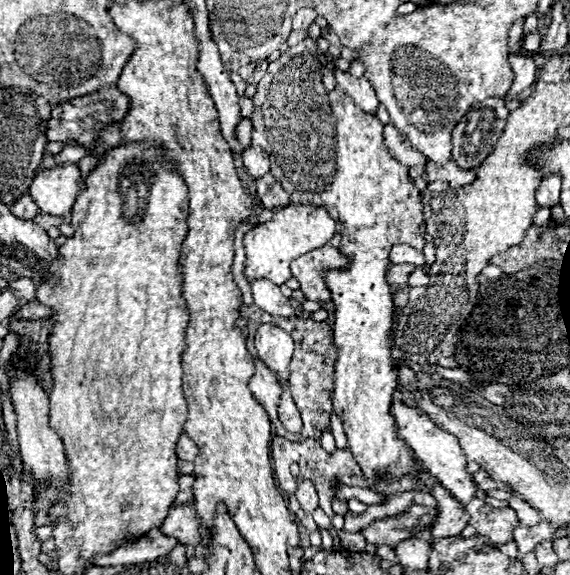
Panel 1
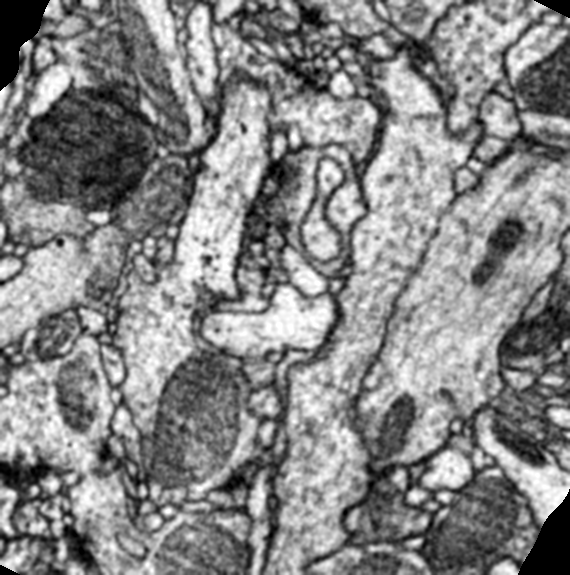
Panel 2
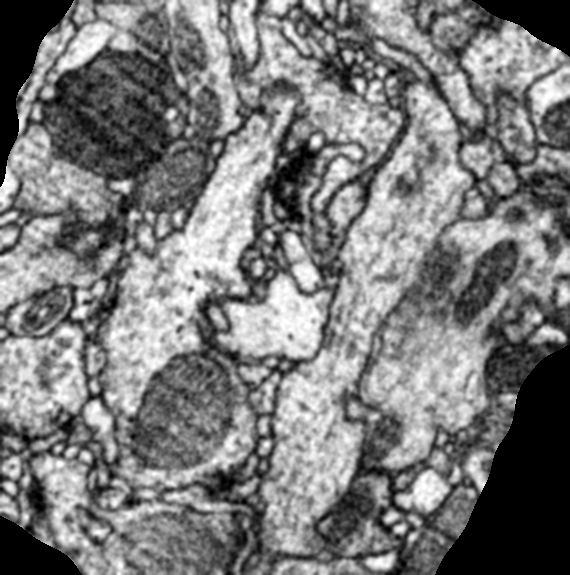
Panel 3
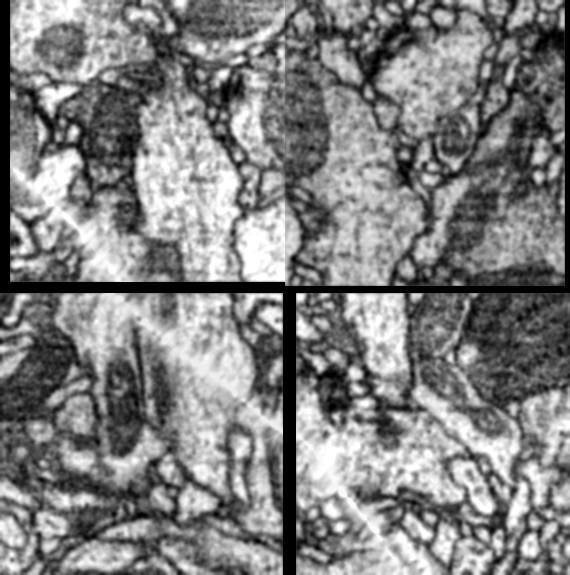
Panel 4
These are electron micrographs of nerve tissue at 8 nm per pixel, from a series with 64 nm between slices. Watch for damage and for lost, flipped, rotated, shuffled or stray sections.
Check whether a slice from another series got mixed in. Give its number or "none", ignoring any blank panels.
none

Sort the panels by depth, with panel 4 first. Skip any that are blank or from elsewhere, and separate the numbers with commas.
4, 3, 2, 1

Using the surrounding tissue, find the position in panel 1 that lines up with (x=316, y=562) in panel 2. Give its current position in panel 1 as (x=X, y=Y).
(x=137, y=56)

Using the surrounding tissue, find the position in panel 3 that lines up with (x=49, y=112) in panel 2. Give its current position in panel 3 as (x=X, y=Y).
(x=76, y=73)

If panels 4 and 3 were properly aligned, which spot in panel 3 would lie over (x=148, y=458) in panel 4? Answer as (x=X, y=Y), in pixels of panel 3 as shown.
(x=494, y=227)

